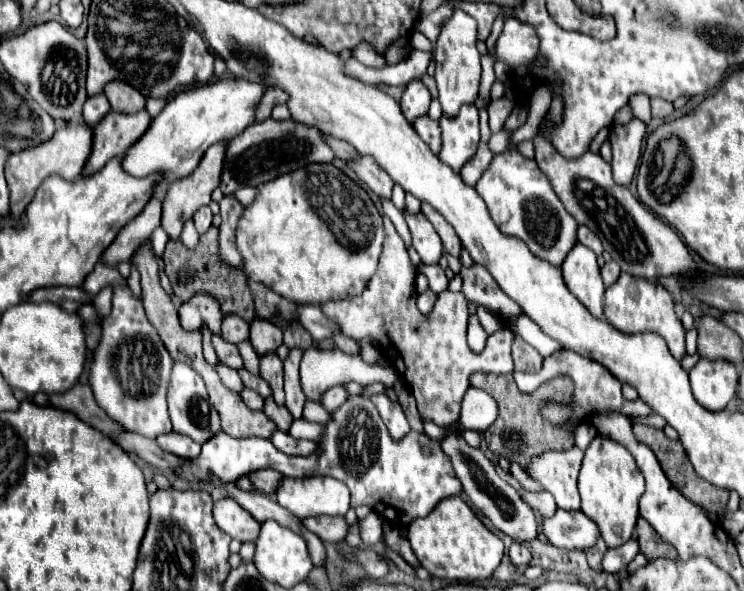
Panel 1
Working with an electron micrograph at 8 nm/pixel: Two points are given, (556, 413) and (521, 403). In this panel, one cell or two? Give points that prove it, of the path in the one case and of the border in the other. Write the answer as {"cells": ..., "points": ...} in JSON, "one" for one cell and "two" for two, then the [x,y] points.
{"cells":"two","points":[[574,392],[571,405],[549,401],[543,407],[542,414],[546,420],[555,425],[562,425],[569,421],[569,419],[581,419],[582,421]]}

